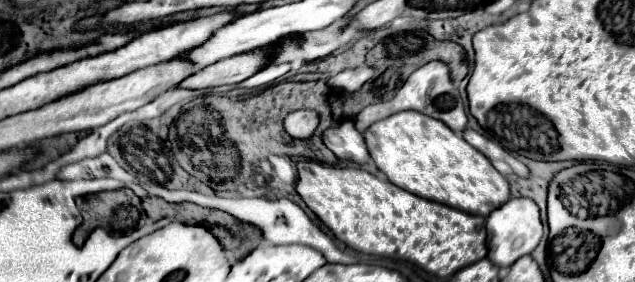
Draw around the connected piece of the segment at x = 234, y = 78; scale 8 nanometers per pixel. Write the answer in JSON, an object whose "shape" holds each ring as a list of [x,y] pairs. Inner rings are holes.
{"shape":[[[256,48],[246,54],[230,56],[226,60],[220,60],[212,66],[202,68],[194,76],[186,78],[180,86],[182,88],[212,88],[212,86],[222,86],[222,84],[238,84],[262,68],[266,68],[272,60],[272,48]]]}

